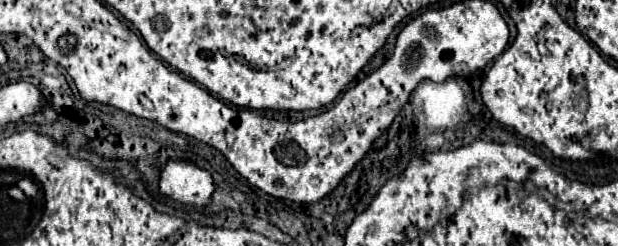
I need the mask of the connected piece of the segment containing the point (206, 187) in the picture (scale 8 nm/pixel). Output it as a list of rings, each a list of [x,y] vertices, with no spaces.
[[[167,159],[165,165],[159,167],[159,193],[169,197],[169,199],[179,201],[181,205],[207,207],[211,203],[211,195],[215,193],[215,183],[213,183],[213,177],[207,169],[201,169],[189,161]]]

